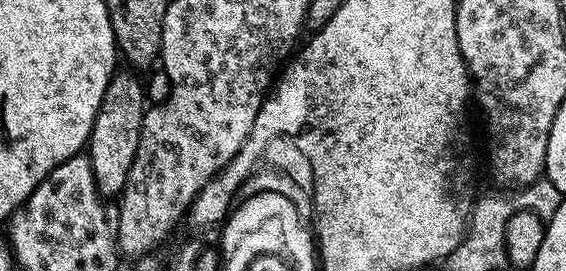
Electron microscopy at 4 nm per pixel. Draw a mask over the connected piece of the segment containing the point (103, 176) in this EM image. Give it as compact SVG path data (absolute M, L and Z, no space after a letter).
M116 72L112 77L105 91L105 99L97 111L91 139L85 146L85 152L91 158L93 179L97 183L100 194L107 199L115 199L122 194L129 171L133 167L133 159L137 155L139 132L143 126L145 85L142 80L138 81L135 78L138 76L134 72L126 72Z

